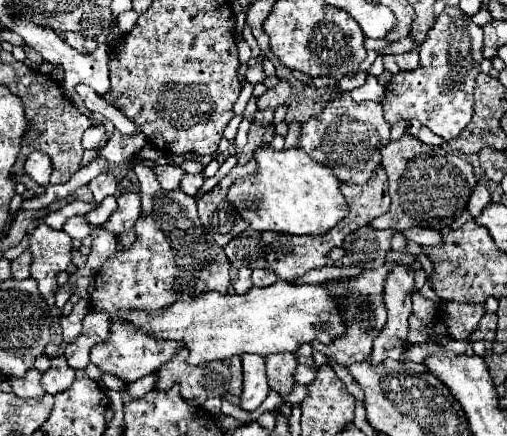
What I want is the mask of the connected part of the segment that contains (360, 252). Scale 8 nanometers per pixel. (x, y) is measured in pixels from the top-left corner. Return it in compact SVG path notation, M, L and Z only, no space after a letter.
M372 226L352 232L342 246L346 250L348 262L360 270L384 266L384 258L390 252L392 232L394 230L374 230Z

